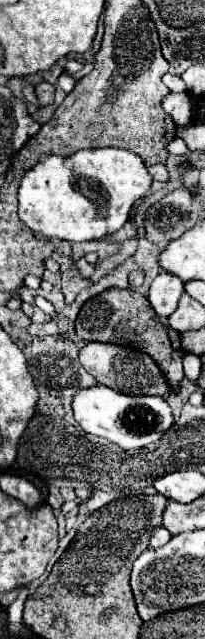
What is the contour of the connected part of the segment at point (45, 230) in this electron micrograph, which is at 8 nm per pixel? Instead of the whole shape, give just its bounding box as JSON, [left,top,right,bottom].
[19,148,153,242]

